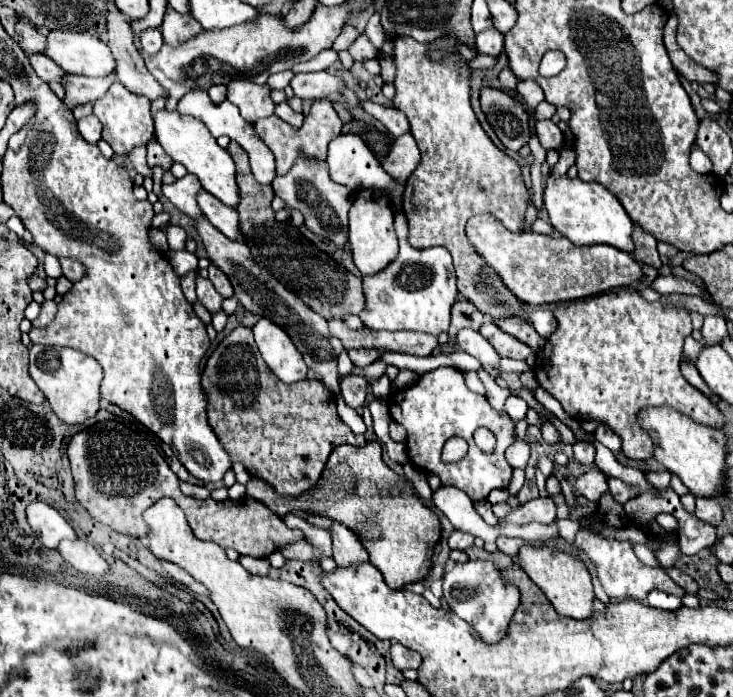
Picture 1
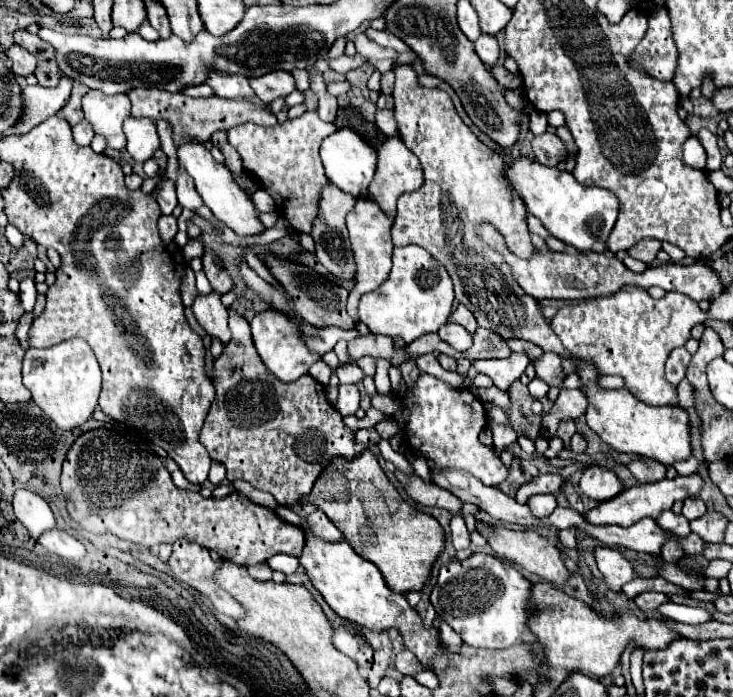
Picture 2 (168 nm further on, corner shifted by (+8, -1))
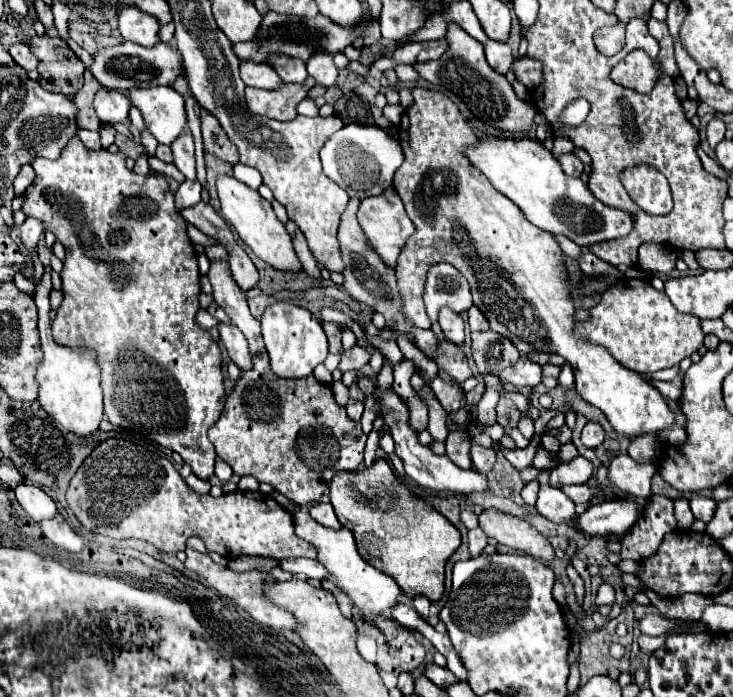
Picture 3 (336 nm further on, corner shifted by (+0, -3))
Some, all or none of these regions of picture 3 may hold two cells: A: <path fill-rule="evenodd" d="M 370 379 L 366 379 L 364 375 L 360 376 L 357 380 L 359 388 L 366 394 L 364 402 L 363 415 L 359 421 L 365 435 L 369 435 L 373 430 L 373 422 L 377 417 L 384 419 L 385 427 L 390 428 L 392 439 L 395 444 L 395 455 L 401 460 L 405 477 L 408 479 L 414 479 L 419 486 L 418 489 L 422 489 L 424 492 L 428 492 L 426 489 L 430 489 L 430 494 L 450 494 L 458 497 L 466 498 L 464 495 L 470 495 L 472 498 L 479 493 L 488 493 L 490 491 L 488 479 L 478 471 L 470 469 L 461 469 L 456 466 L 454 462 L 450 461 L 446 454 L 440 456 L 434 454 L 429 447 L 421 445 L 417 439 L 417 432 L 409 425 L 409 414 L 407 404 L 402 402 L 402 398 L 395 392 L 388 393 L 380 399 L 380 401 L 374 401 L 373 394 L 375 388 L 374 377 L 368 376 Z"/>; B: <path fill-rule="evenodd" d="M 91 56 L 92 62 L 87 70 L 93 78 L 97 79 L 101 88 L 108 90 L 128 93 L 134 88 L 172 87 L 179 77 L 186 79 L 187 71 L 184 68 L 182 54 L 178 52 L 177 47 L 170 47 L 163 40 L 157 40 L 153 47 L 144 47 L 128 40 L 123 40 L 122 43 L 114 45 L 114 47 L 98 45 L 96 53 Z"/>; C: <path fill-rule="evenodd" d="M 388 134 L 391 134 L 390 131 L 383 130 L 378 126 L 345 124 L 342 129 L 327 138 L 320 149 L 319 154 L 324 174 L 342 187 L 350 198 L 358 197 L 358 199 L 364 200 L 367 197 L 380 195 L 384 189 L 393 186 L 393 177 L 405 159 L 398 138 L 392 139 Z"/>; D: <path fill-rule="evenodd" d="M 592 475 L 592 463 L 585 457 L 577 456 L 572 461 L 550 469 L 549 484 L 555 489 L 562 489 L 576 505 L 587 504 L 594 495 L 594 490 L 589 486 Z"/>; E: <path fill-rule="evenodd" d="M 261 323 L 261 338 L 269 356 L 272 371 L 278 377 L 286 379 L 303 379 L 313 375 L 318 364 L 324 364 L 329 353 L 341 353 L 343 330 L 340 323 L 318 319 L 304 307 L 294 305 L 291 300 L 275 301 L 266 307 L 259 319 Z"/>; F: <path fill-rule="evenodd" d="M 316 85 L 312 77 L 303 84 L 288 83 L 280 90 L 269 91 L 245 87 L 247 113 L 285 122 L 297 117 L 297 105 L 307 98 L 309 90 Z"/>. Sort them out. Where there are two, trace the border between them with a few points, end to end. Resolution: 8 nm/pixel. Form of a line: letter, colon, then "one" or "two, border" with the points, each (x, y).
A: one
B: one
C: one
D: two, border (588, 483), (566, 484), (561, 488)
E: two, border (320, 319), (319, 322), (325, 334), (329, 352)
F: one

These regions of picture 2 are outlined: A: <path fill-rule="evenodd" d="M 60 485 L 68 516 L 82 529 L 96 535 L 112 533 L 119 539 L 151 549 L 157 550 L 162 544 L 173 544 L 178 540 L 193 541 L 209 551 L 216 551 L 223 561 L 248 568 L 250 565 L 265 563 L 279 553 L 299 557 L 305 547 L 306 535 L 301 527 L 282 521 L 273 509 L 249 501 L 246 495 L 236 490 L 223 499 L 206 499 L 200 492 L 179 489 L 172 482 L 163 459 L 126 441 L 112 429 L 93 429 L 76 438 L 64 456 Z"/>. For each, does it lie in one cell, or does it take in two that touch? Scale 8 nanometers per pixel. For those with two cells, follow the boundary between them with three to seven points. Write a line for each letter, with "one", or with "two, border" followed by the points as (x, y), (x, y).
A: one

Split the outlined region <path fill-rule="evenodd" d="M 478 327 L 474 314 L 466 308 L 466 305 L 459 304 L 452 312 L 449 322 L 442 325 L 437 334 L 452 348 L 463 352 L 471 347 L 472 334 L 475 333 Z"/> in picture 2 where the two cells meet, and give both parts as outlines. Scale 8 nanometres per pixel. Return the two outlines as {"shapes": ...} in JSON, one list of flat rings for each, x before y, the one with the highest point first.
{"shapes":[[[459,304,456,307,455,311,452,312,449,318,449,322,456,323,461,327,464,327,464,329,471,332,471,334,475,333,476,329,479,327,474,314,472,314,464,304]],[[446,322,445,325,442,325,438,329,437,334,443,341,449,343,452,348,461,352,471,347,473,342,471,332,452,322]]]}

